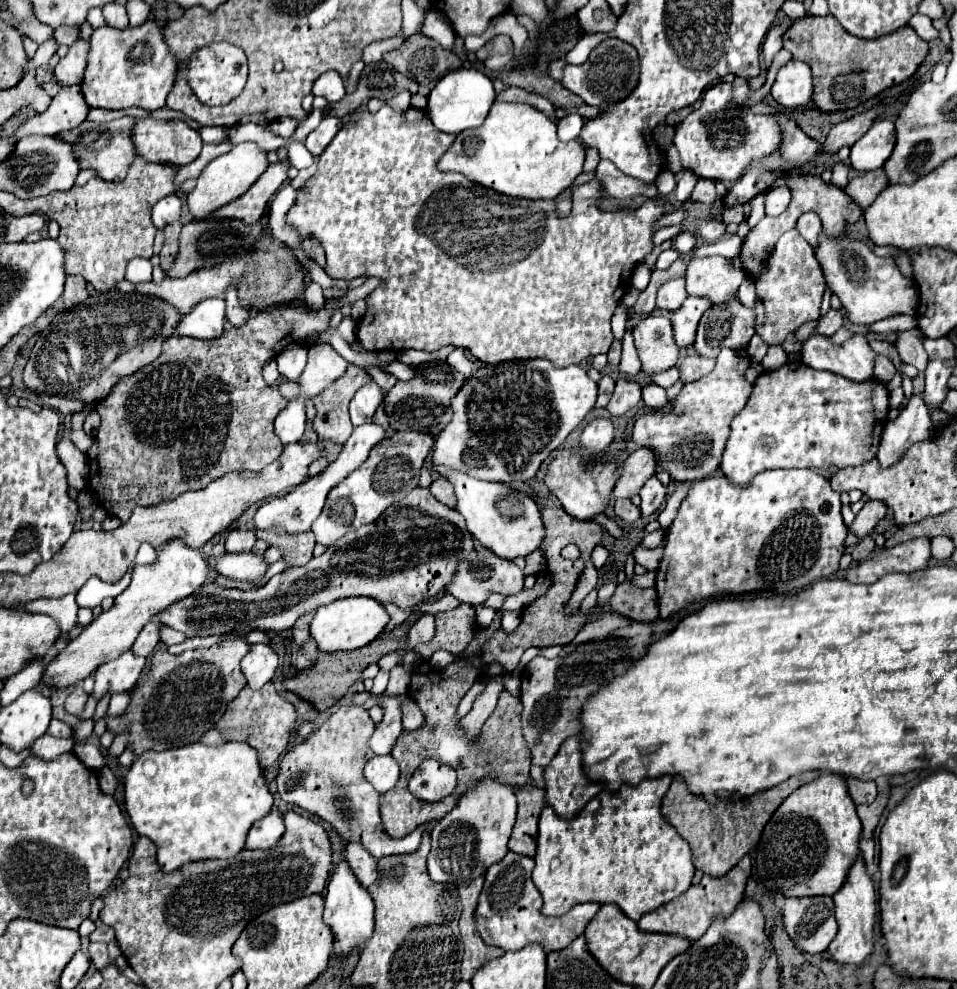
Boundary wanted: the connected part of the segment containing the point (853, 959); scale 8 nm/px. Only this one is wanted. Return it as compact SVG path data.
M862 854L856 856L856 862L852 864L846 882L842 890L838 890L834 896L834 910L836 910L836 920L838 920L838 934L828 946L828 952L834 956L838 964L862 964L874 946L872 940L872 928L876 920L876 892L872 884L872 876L866 872L866 864Z

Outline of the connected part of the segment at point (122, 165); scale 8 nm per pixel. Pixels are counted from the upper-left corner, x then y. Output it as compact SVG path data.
M130 116L112 120L112 122L102 122L102 124L86 120L78 128L58 134L58 138L66 140L74 146L74 154L80 160L82 168L94 168L94 170L98 170L98 176L102 180L116 182L116 180L126 178L128 166L136 158L136 150L132 148L132 126L134 124L136 124L136 118L130 118Z

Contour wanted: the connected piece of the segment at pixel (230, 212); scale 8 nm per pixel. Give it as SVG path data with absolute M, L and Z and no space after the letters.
M288 158L278 160L276 164L270 164L268 170L256 180L256 184L238 200L230 202L228 206L222 206L212 216L218 218L236 218L244 224L254 224L262 218L268 202L274 198L274 194L280 190L280 186L288 180L290 162Z

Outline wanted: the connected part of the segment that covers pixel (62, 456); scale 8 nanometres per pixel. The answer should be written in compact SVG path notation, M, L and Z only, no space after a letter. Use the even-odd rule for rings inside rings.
M66 416L66 436L58 442L56 454L68 470L68 484L76 490L84 490L88 486L88 458L70 442L70 416Z

